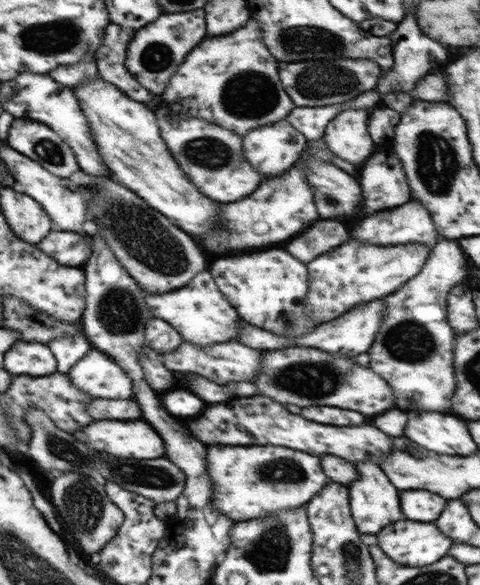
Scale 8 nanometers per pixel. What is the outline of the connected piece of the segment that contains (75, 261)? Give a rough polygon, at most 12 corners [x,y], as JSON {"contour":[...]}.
{"contour":[[51,231],[36,245],[63,266],[84,265],[81,233]]}

